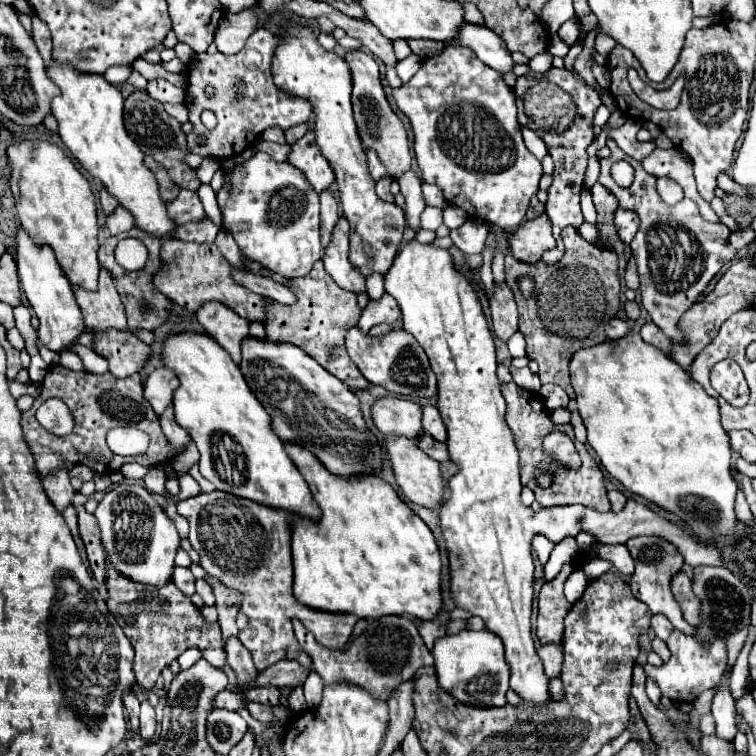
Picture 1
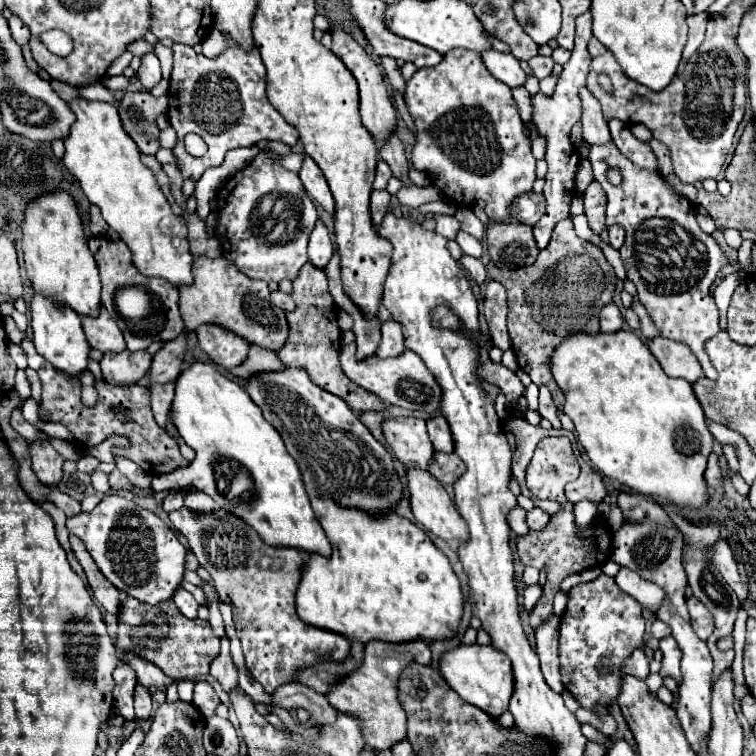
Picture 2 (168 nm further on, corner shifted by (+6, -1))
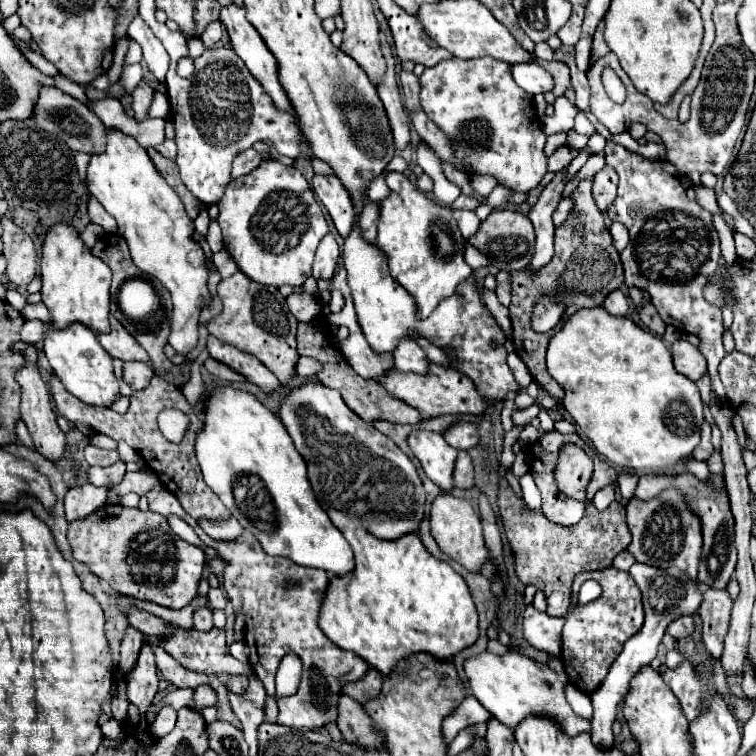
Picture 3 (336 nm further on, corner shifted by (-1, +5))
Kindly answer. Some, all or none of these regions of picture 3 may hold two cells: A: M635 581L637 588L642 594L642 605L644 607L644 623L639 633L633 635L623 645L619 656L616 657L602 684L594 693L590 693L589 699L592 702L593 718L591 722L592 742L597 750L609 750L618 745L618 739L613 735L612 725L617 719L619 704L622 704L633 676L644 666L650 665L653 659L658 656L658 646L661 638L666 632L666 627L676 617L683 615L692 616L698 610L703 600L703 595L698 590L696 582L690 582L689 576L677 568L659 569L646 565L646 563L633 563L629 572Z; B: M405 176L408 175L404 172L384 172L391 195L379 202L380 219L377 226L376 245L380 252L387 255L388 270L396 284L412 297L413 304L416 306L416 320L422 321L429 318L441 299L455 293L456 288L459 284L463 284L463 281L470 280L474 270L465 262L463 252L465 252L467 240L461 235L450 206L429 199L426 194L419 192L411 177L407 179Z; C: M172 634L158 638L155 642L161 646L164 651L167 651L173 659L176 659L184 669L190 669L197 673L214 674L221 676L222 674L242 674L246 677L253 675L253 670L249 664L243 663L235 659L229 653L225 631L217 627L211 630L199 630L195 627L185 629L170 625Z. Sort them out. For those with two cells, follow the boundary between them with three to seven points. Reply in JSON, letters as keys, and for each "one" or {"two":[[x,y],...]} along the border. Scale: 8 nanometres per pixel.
{"A":"one","B":"one","C":"one"}

